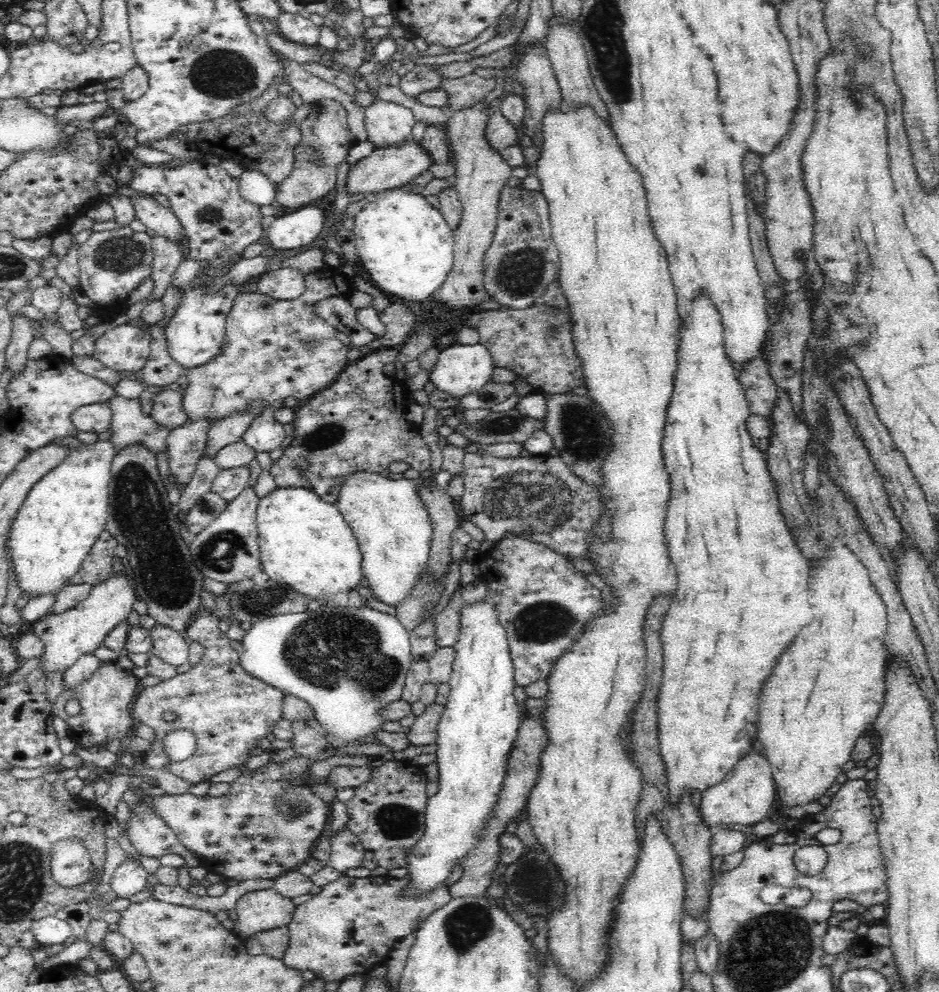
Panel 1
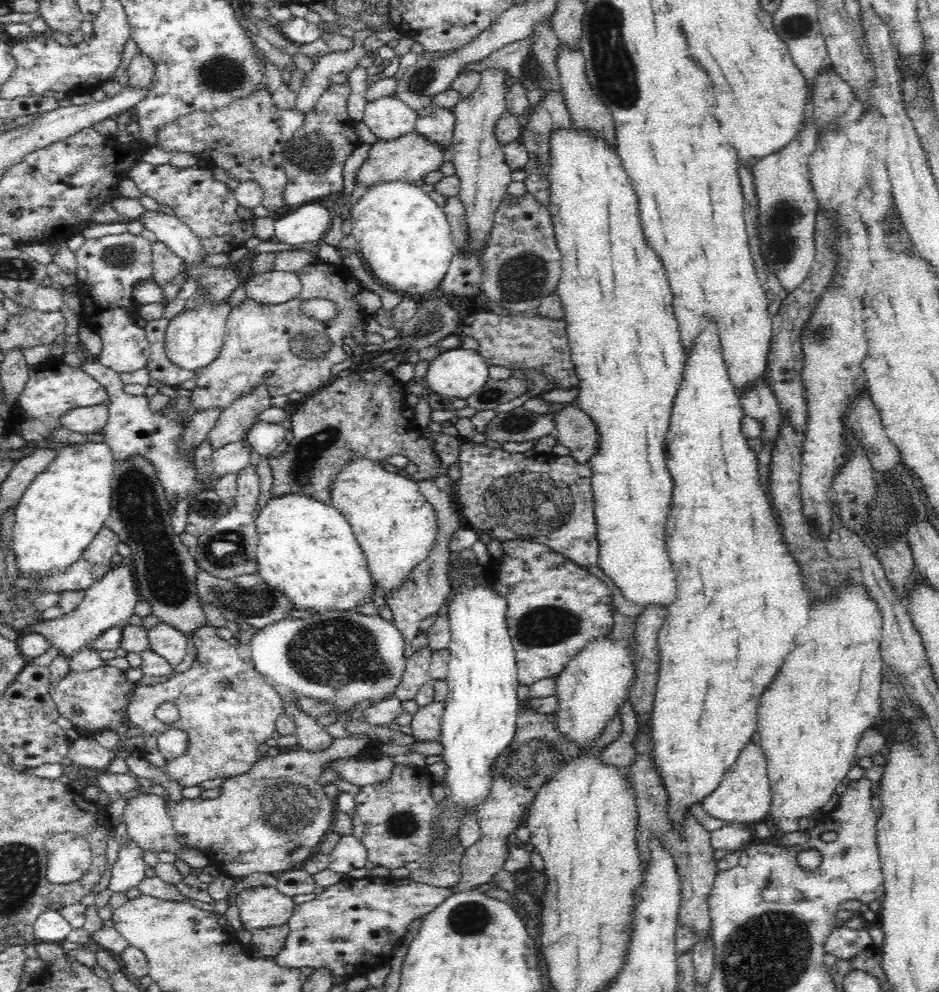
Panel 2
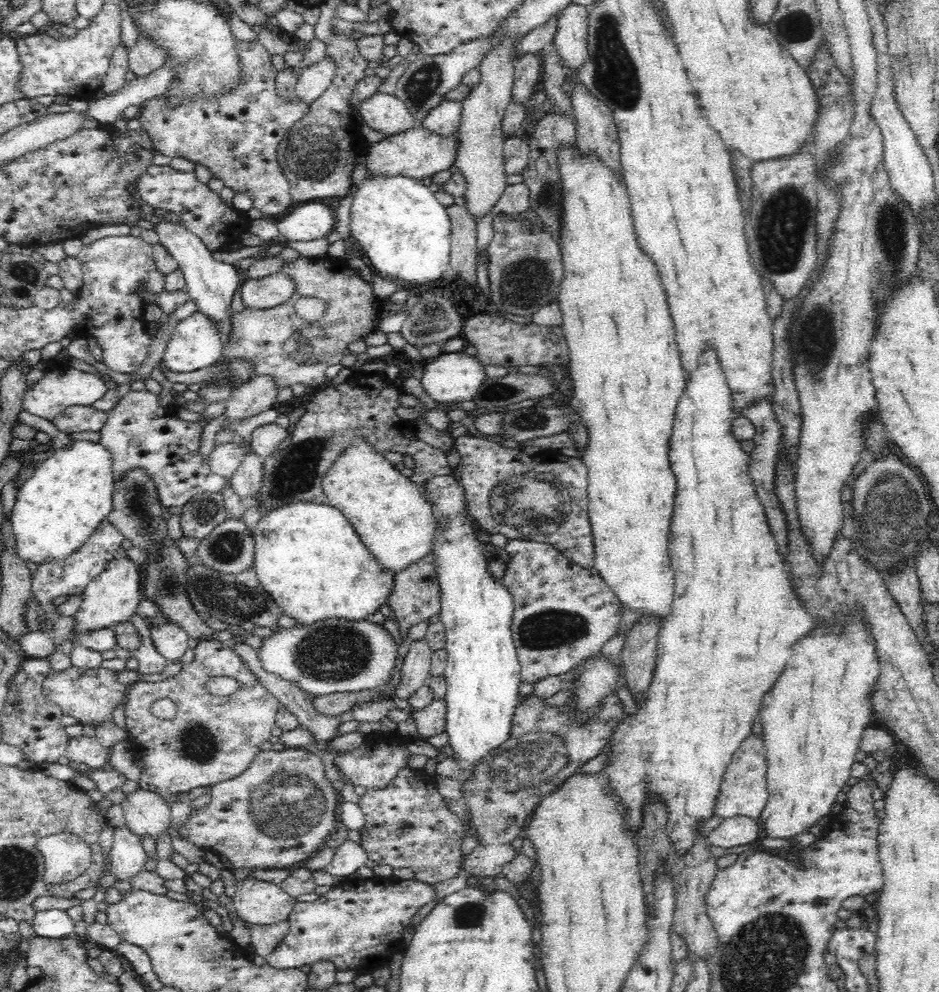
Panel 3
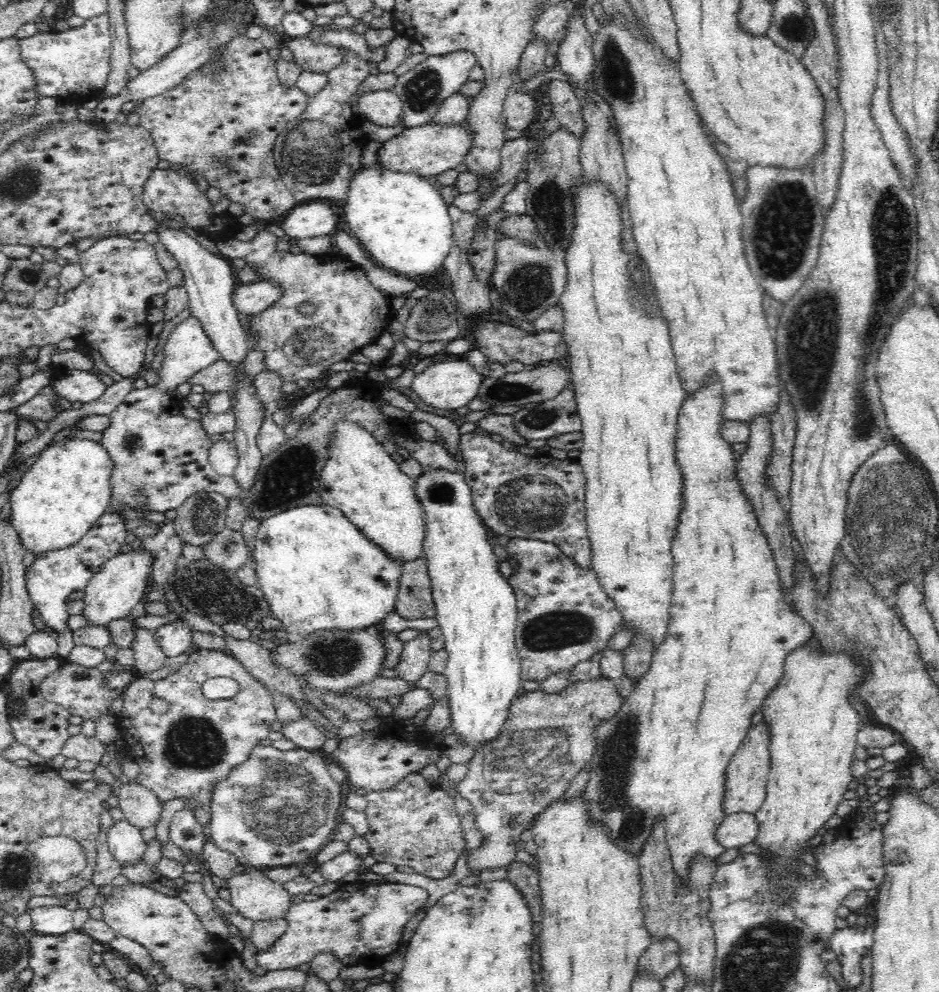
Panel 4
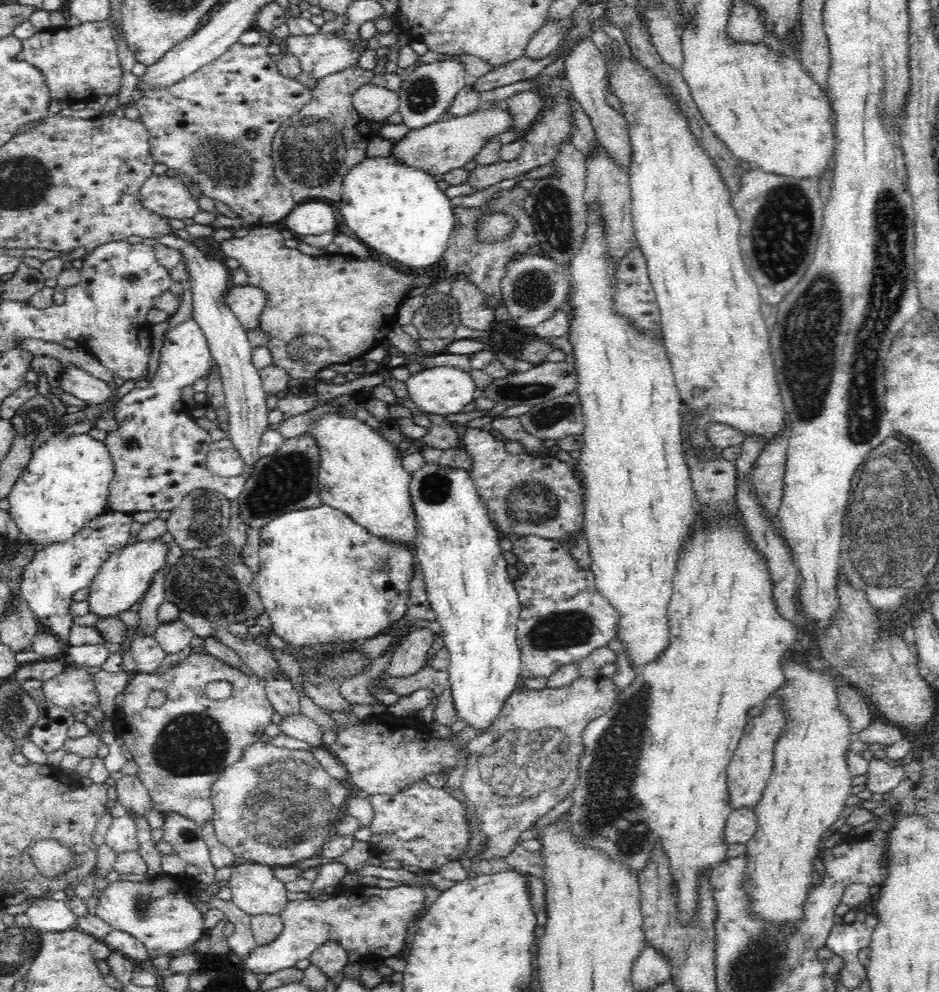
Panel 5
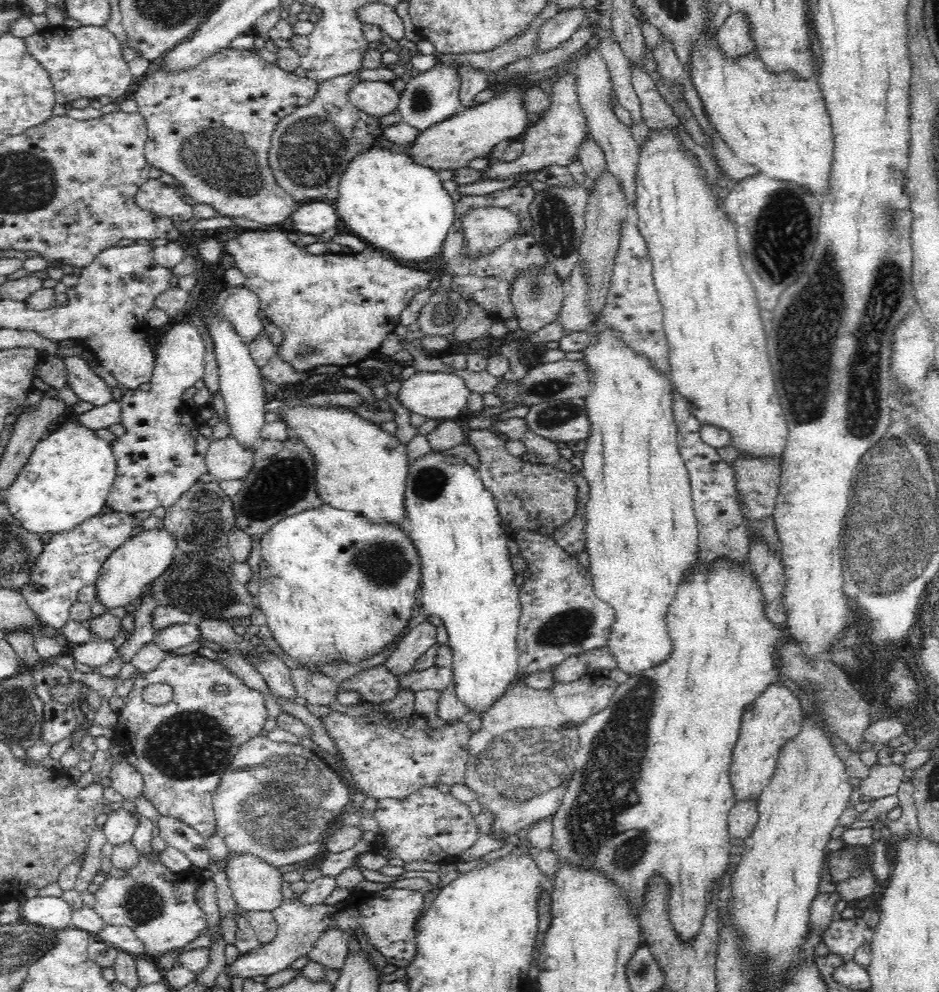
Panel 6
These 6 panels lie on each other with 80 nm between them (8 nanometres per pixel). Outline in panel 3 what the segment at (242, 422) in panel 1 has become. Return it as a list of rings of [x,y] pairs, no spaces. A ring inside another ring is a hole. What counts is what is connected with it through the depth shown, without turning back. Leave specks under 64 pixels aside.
[[[265,374],[256,376],[254,380],[249,380],[240,384],[238,388],[234,388],[225,402],[224,415],[228,419],[229,427],[214,435],[214,445],[232,441],[235,434],[232,428],[236,422],[257,416],[272,408],[276,403],[277,392],[275,380]]]

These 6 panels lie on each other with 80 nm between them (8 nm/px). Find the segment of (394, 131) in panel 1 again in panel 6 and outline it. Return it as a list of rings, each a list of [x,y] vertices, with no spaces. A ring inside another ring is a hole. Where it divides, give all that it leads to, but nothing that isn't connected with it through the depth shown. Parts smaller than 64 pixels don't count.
[[[361,81],[348,90],[351,103],[372,116],[386,116],[397,109],[399,96],[390,83]]]

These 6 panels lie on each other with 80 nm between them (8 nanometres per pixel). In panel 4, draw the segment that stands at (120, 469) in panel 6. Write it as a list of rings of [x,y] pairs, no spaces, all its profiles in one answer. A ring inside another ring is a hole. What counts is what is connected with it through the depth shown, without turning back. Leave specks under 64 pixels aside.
[[[190,316],[178,324],[170,332],[168,342],[164,346],[164,361],[159,370],[159,381],[156,388],[132,389],[126,398],[120,402],[109,415],[112,424],[103,432],[100,443],[109,452],[114,468],[111,474],[112,485],[110,498],[111,510],[148,507],[156,512],[166,512],[178,508],[196,492],[217,492],[227,499],[236,499],[242,491],[234,477],[218,474],[210,464],[209,448],[213,443],[199,421],[190,421],[181,412],[180,399],[175,392],[176,387],[187,382],[193,374],[198,374],[204,368],[214,365],[220,357],[214,351],[209,336],[201,327],[199,321]]]

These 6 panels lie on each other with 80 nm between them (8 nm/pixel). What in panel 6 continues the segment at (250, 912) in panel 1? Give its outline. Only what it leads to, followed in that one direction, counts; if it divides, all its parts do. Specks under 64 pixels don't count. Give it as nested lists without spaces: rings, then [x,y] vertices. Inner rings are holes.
[[[230,853],[222,863],[227,874],[227,880],[230,882],[230,888],[234,890],[233,899],[241,910],[248,911],[268,911],[276,909],[282,902],[282,872],[276,867],[264,862],[255,853]]]

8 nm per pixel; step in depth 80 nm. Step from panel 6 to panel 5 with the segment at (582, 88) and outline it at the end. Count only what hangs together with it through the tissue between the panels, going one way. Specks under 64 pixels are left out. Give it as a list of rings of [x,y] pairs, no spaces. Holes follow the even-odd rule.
[[[590,37],[578,38],[578,42],[568,49],[566,56],[564,56],[564,72],[571,84],[572,95],[590,117],[596,140],[608,151],[608,155],[612,157],[614,163],[629,170],[630,143],[627,122],[622,114],[605,101],[605,96],[608,93],[608,70],[605,67],[603,53]]]

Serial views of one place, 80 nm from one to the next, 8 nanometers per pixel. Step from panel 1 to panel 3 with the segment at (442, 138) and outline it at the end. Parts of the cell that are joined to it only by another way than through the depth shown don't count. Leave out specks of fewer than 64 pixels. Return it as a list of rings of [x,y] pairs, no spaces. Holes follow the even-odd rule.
[[[443,100],[420,123],[430,132],[439,133],[440,136],[452,136],[460,126],[462,116],[462,103],[460,100]]]

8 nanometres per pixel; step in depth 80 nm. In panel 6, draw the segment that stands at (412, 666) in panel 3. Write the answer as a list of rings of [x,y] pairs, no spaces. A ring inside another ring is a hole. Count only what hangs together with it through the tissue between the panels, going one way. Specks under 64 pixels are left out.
[[[426,620],[417,624],[385,659],[385,670],[398,676],[402,673],[407,674],[417,658],[436,642],[436,627],[431,622]]]

